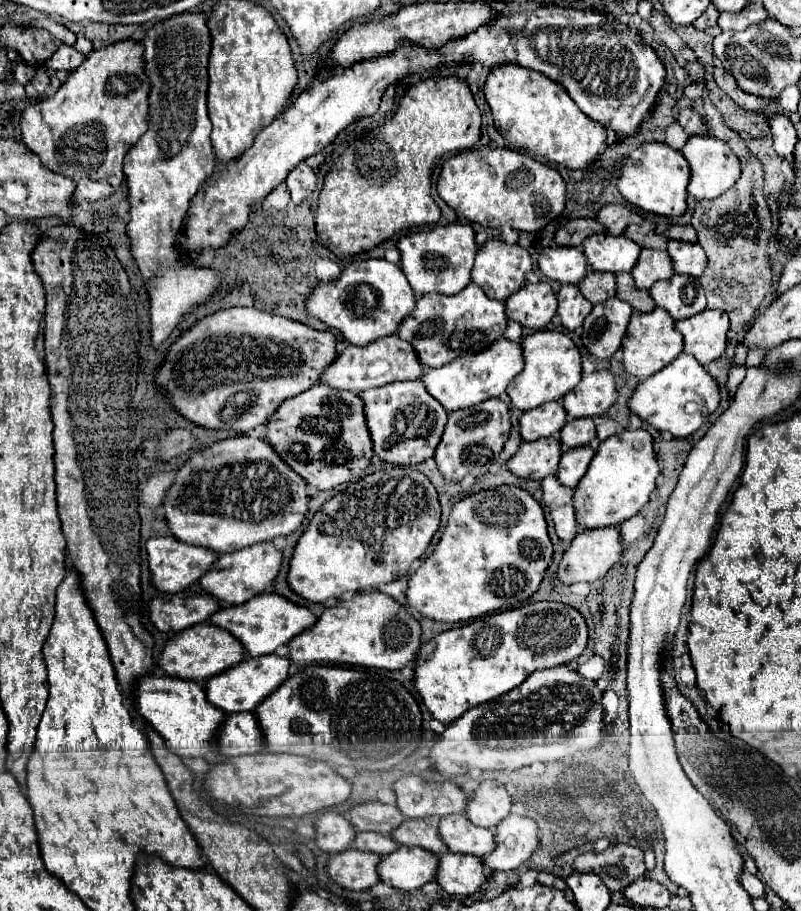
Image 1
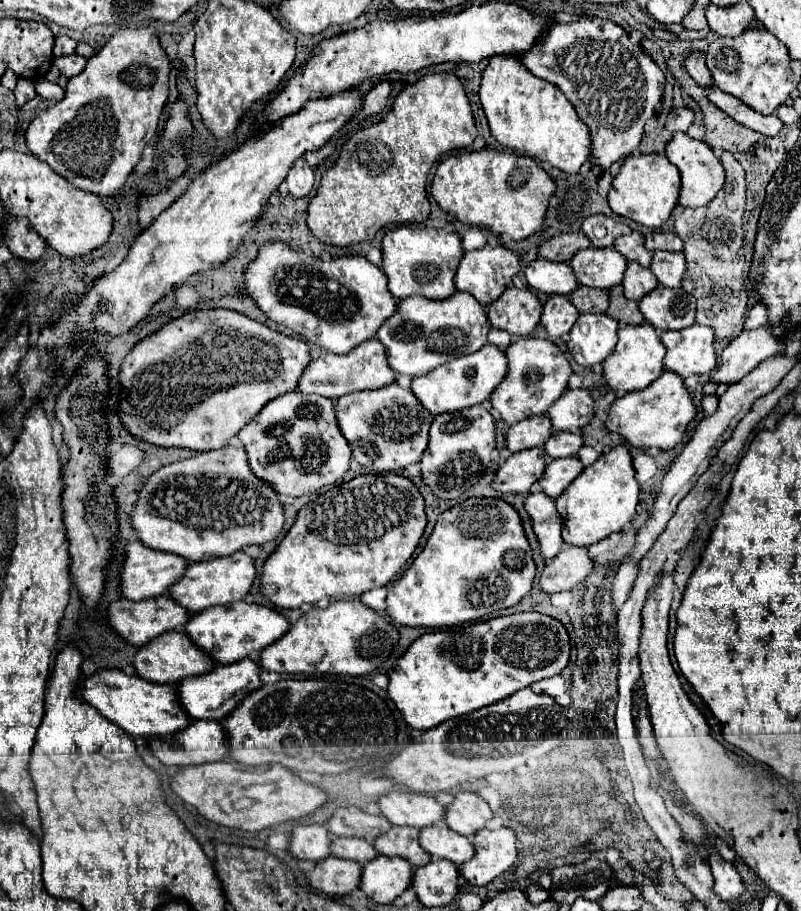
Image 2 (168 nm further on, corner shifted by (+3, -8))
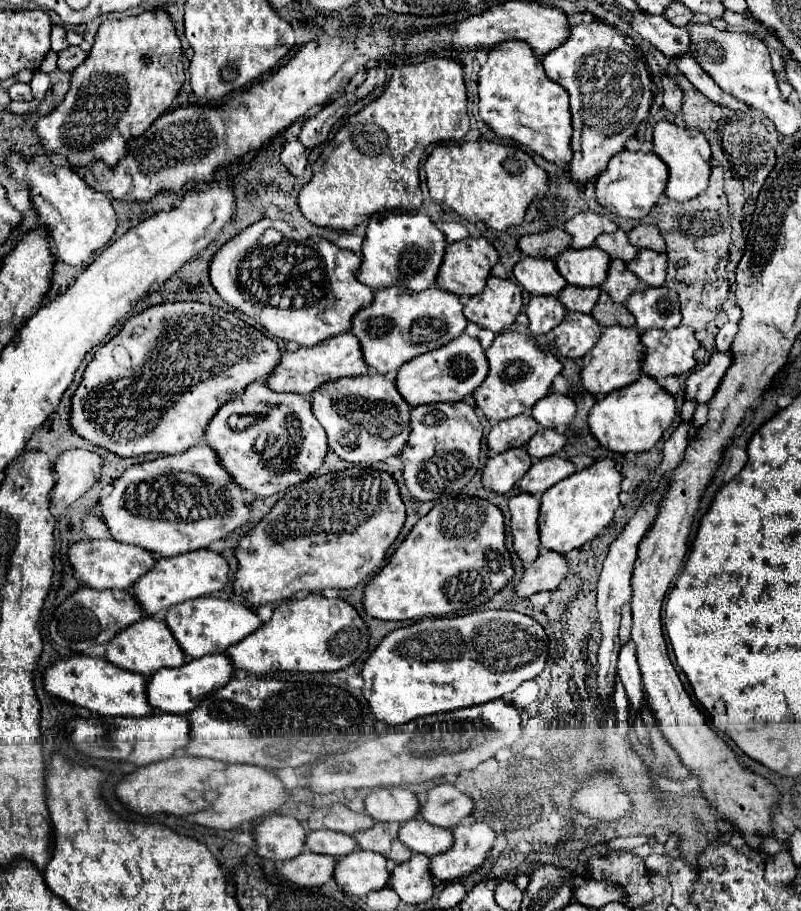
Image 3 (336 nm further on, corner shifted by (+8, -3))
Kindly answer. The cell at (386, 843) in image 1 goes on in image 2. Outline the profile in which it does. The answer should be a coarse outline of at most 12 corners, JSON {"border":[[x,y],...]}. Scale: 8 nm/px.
{"border":[[333,838],[331,856],[365,864],[377,858],[363,838]]}

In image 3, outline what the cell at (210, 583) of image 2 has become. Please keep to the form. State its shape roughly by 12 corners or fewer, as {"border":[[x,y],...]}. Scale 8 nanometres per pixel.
{"border":[[210,549],[158,559],[132,591],[156,615],[228,585]]}

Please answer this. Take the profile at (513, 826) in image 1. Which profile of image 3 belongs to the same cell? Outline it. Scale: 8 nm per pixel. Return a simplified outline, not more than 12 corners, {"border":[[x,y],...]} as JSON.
{"border":[[466,821],[454,829],[456,843],[432,857],[442,881],[478,871],[496,831]]}

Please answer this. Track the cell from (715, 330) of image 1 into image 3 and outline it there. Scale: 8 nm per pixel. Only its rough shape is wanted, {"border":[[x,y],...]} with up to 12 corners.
{"border":[[692,327],[642,333],[642,371],[662,379],[696,369]]}

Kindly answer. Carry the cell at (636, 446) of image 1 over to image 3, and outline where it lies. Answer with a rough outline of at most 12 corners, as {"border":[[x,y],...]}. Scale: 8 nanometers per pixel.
{"border":[[600,457],[540,499],[542,547],[568,553],[620,507],[622,473]]}

